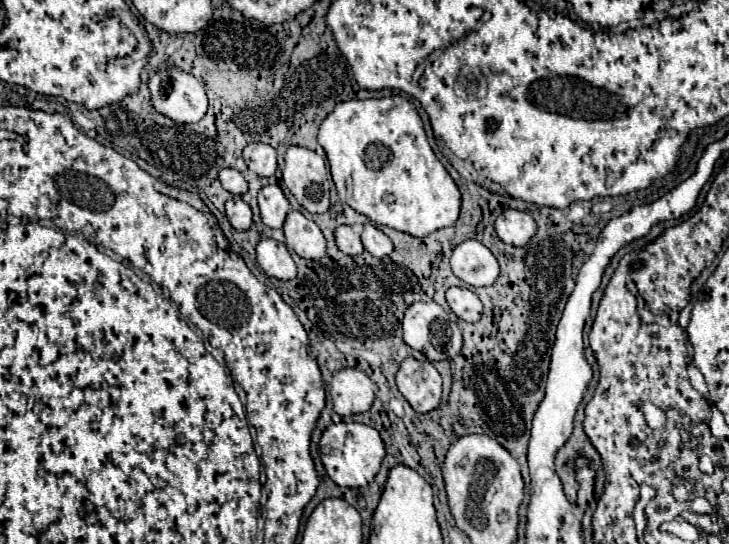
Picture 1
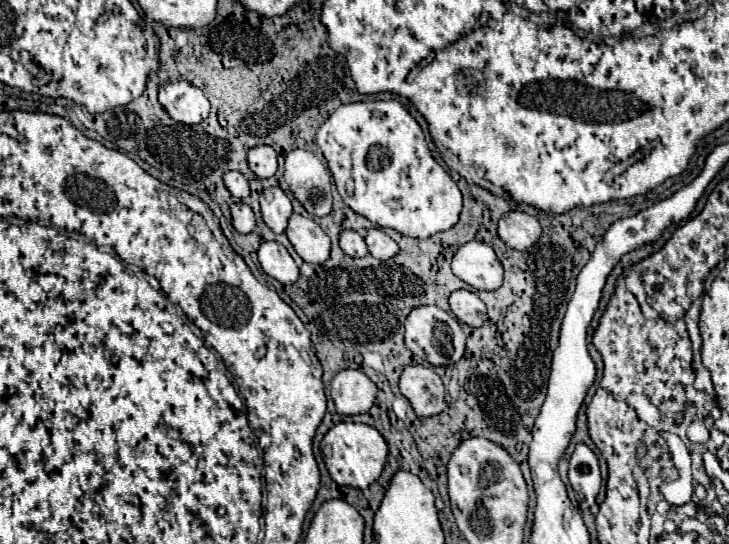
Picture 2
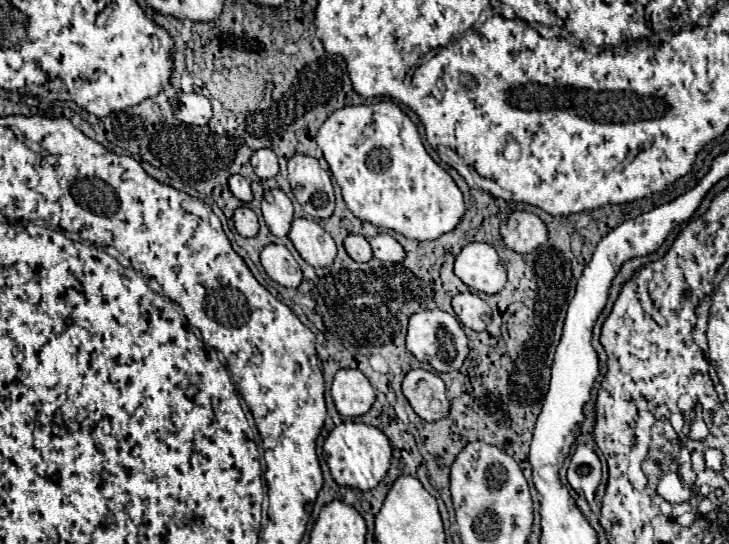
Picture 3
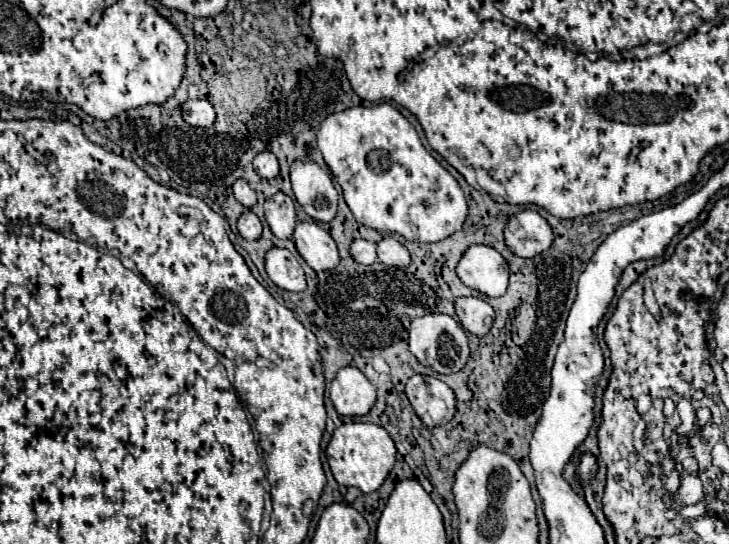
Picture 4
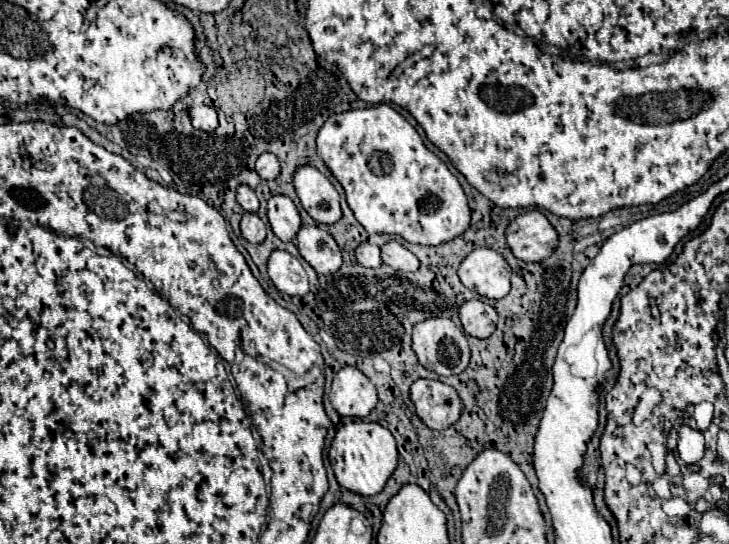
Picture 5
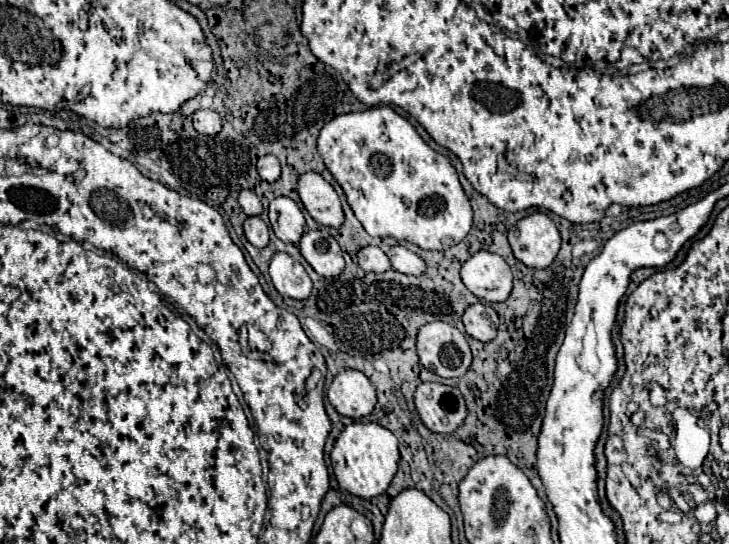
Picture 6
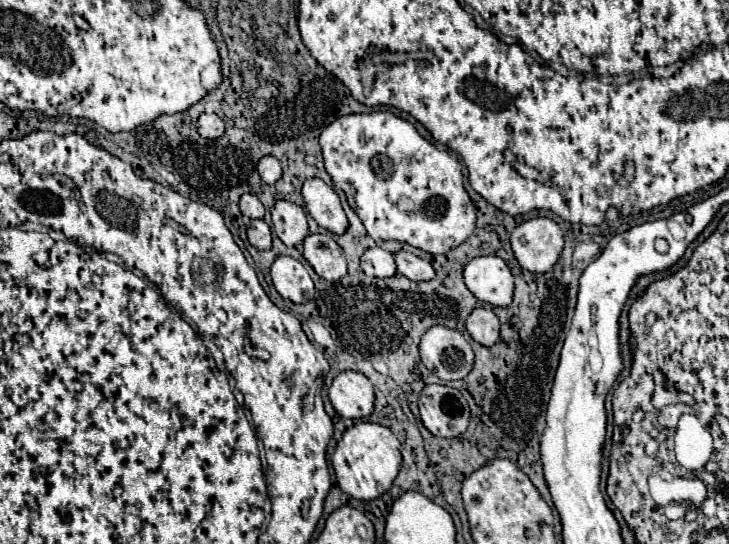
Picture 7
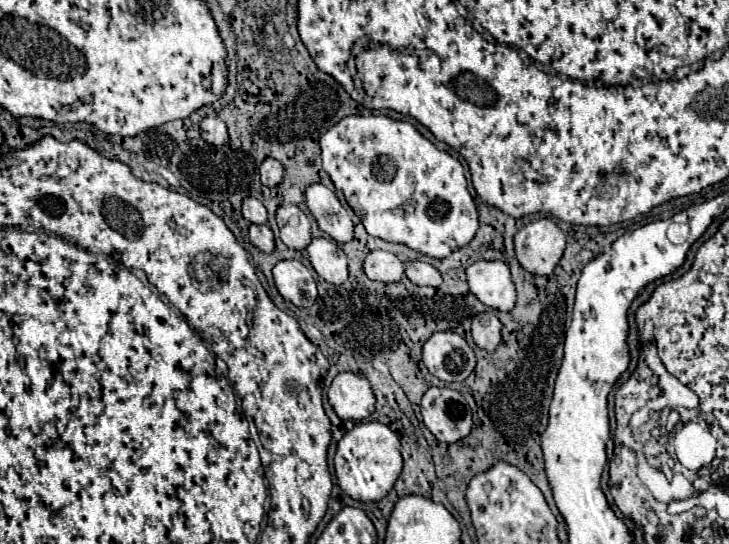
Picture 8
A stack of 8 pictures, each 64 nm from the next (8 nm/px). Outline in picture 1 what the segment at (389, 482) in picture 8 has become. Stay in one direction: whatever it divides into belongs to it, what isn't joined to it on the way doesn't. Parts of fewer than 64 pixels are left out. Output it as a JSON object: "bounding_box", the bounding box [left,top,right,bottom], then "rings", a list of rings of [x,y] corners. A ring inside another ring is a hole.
{"bounding_box":[320,422,386,488],"rings":[[[338,422],[338,424],[328,426],[320,438],[320,460],[328,476],[338,486],[348,486],[348,488],[366,486],[378,474],[384,456],[386,456],[386,450],[384,450],[384,442],[380,434],[372,426],[366,426],[366,424]]]}

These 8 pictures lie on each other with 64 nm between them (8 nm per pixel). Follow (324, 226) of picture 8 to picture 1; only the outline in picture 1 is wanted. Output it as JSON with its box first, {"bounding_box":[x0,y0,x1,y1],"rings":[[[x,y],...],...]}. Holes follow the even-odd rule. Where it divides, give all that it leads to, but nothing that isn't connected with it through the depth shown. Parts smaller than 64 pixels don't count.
{"bounding_box":[282,146,330,214],"rings":[[[292,146],[284,156],[282,180],[294,194],[298,204],[302,204],[312,214],[322,214],[330,208],[330,170],[326,162],[308,148]]]}

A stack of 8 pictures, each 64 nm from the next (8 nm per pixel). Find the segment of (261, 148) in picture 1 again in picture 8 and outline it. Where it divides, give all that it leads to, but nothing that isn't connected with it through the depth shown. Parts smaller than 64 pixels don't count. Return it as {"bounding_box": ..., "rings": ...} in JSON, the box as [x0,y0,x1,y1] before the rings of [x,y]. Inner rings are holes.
{"bounding_box":[260,158,284,186],"rings":[[[266,158],[262,164],[260,164],[260,176],[262,176],[262,184],[266,186],[278,186],[284,178],[284,168],[278,160],[274,158]]]}

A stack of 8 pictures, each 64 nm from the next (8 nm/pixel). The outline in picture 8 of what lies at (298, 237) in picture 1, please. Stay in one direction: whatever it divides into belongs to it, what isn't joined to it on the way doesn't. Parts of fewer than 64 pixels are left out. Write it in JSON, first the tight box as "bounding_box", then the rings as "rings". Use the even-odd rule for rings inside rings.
{"bounding_box":[306,238,348,286],"rings":[[[314,238],[306,250],[318,276],[322,276],[326,282],[336,286],[346,282],[348,278],[346,254],[338,248],[338,244],[326,238]]]}

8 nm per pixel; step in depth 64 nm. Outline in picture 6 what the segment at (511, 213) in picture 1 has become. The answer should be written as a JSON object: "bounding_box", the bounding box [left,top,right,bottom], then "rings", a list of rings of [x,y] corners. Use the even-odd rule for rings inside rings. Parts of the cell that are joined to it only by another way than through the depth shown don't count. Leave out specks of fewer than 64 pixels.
{"bounding_box":[508,212,562,268],"rings":[[[534,212],[508,230],[514,256],[528,268],[548,268],[562,244],[556,224],[542,212]]]}

